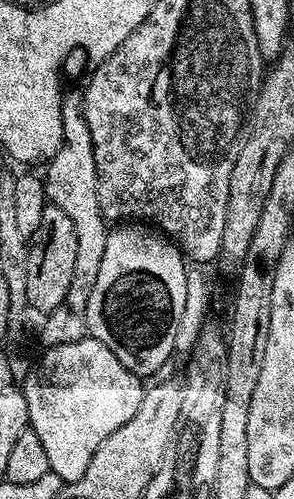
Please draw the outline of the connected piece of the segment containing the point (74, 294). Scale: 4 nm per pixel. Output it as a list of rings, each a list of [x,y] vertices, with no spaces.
[[[79,92],[68,93],[62,103],[62,143],[64,144],[58,151],[58,155],[54,155],[52,160],[47,162],[46,171],[43,170],[42,176],[44,179],[44,190],[48,196],[49,202],[58,207],[62,207],[62,211],[66,211],[66,215],[70,215],[70,223],[74,223],[74,235],[78,235],[78,252],[74,258],[74,279],[70,279],[70,291],[66,291],[66,299],[62,299],[62,303],[58,303],[58,307],[54,307],[54,311],[50,311],[41,321],[40,325],[40,341],[41,346],[51,347],[54,345],[61,345],[62,343],[78,343],[78,339],[89,336],[88,324],[86,323],[86,307],[90,303],[90,291],[94,291],[94,283],[98,280],[98,270],[102,267],[102,255],[106,251],[106,239],[110,232],[109,222],[104,216],[104,212],[100,209],[100,200],[98,199],[98,171],[94,163],[94,147],[90,143],[90,127],[86,127],[86,119],[84,118],[84,103]]]

